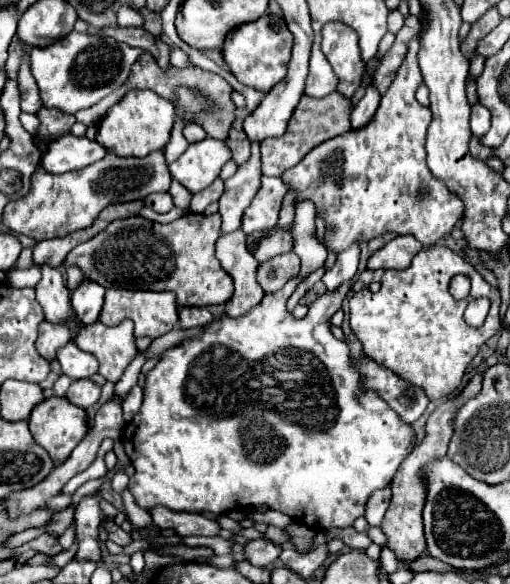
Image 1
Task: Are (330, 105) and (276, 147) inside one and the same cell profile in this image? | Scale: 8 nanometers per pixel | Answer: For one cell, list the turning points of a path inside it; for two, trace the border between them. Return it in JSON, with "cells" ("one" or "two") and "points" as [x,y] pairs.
{"cells":"one","points":[[289,150]]}

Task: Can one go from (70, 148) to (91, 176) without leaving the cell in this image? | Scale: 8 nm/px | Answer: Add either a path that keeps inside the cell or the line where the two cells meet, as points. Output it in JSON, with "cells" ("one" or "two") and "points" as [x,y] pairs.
{"cells":"two","points":[[40,162],[43,165],[44,171],[59,175],[82,170],[87,166],[93,165],[95,162],[99,162],[100,159],[105,158],[108,151]]}

